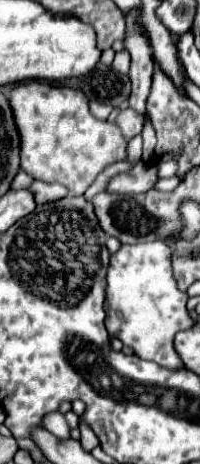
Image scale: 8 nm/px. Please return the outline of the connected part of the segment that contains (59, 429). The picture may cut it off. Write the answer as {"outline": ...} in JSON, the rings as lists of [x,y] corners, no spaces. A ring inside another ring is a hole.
{"outline":[[[61,412],[57,414],[49,414],[49,418],[45,418],[45,428],[57,436],[59,440],[69,440],[71,438],[71,430],[69,426],[65,424],[65,416]]]}

